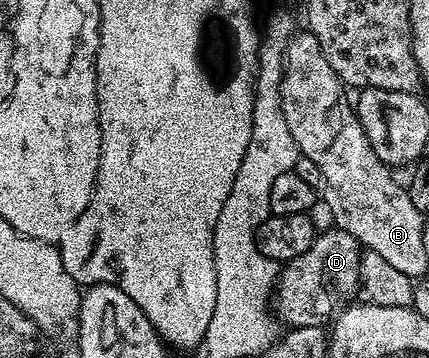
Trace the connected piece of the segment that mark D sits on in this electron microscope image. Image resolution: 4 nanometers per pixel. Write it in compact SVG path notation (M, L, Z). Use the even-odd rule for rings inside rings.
M334 226L328 231L314 235L311 246L303 250L299 258L288 261L280 269L275 281L276 319L289 328L320 325L325 322L321 320L327 319L329 315L330 319L338 307L337 296L349 296L361 287L359 262L362 251L357 239L342 228ZM329 288L334 293L329 292Z

